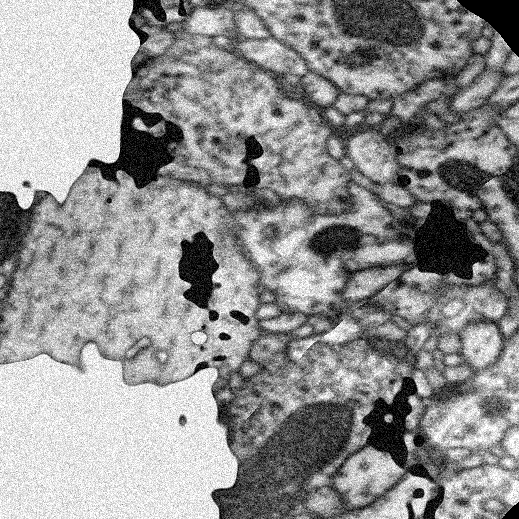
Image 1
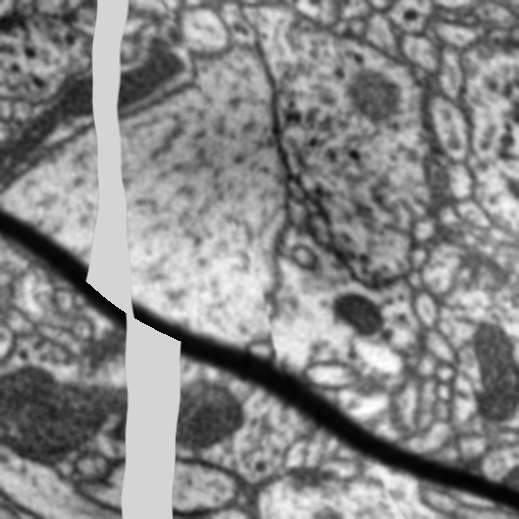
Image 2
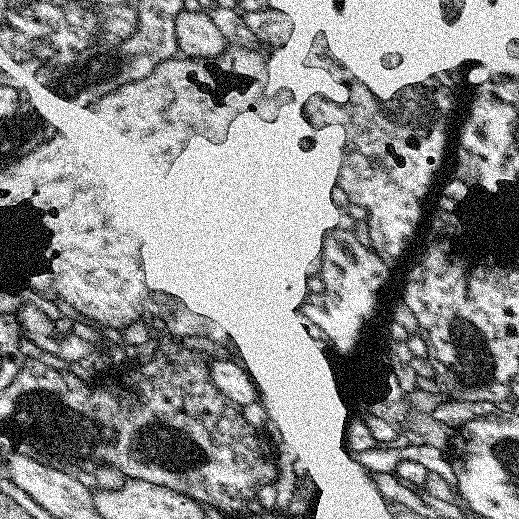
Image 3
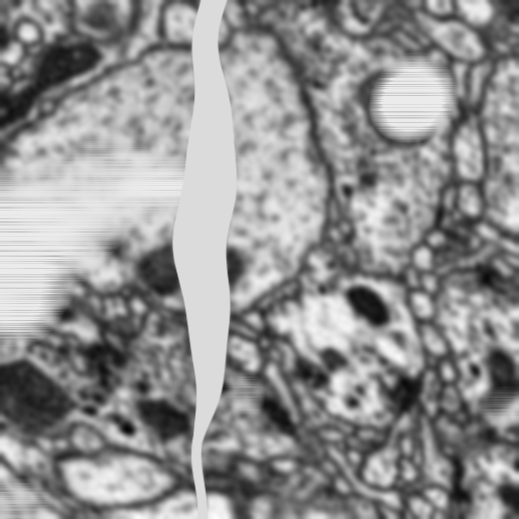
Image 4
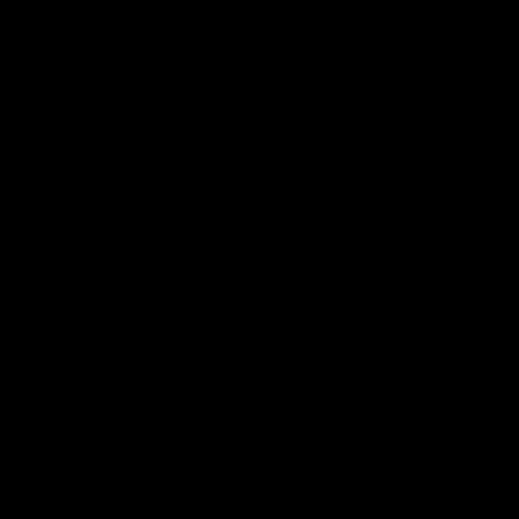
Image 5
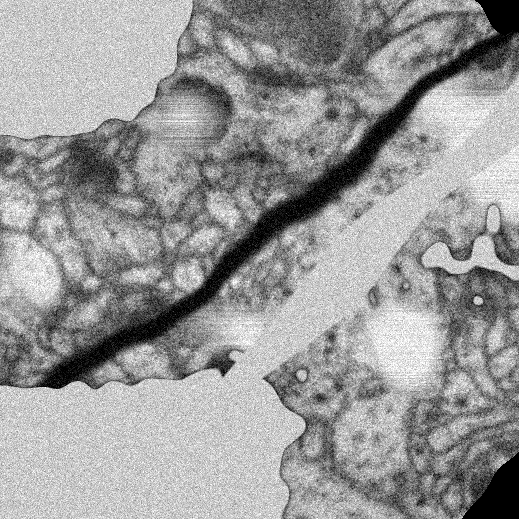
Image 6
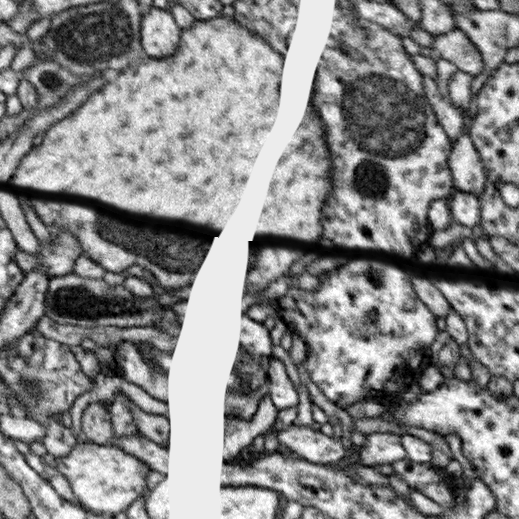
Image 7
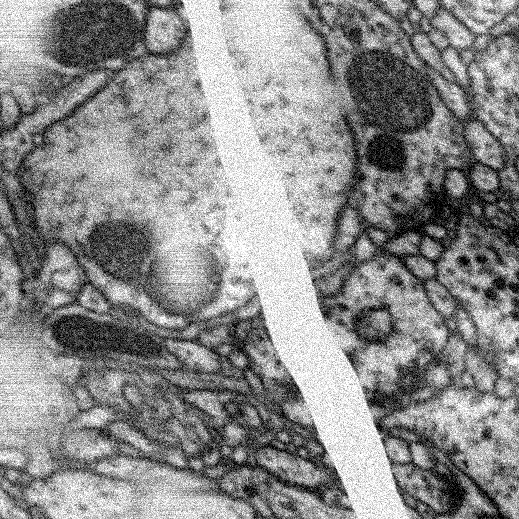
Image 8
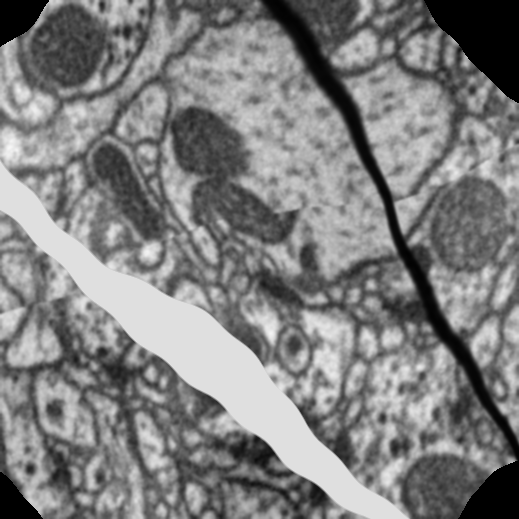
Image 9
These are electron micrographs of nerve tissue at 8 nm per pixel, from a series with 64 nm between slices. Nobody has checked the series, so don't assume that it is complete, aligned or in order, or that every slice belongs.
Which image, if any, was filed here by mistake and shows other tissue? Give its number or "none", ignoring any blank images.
6

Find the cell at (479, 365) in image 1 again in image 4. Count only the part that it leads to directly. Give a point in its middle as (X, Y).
(383, 468)

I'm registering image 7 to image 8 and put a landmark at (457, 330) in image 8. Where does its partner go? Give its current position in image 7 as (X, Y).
(448, 325)

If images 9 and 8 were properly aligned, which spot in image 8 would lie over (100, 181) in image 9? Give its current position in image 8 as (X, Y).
(81, 349)

